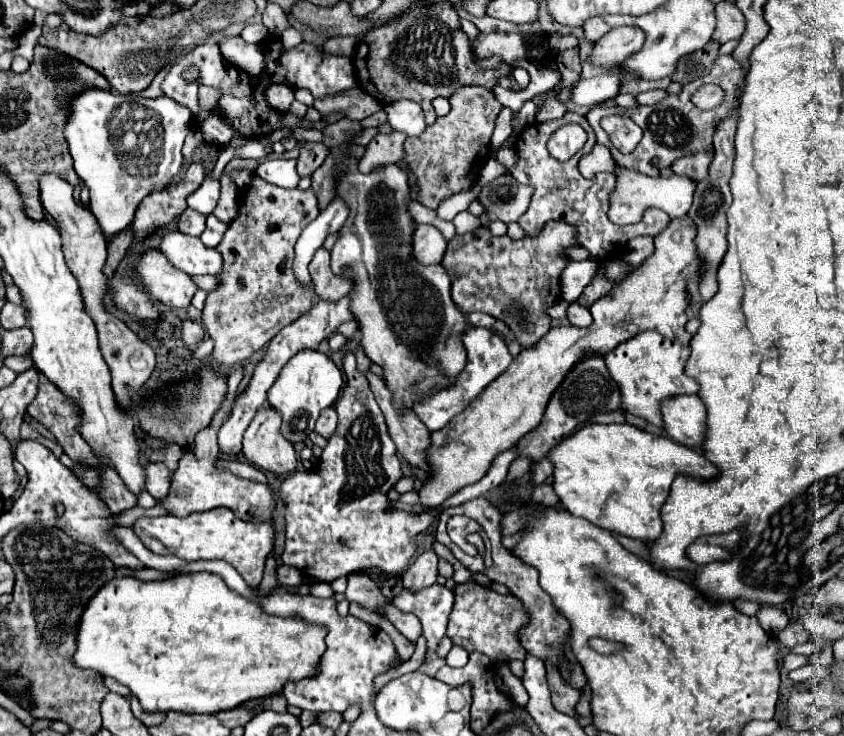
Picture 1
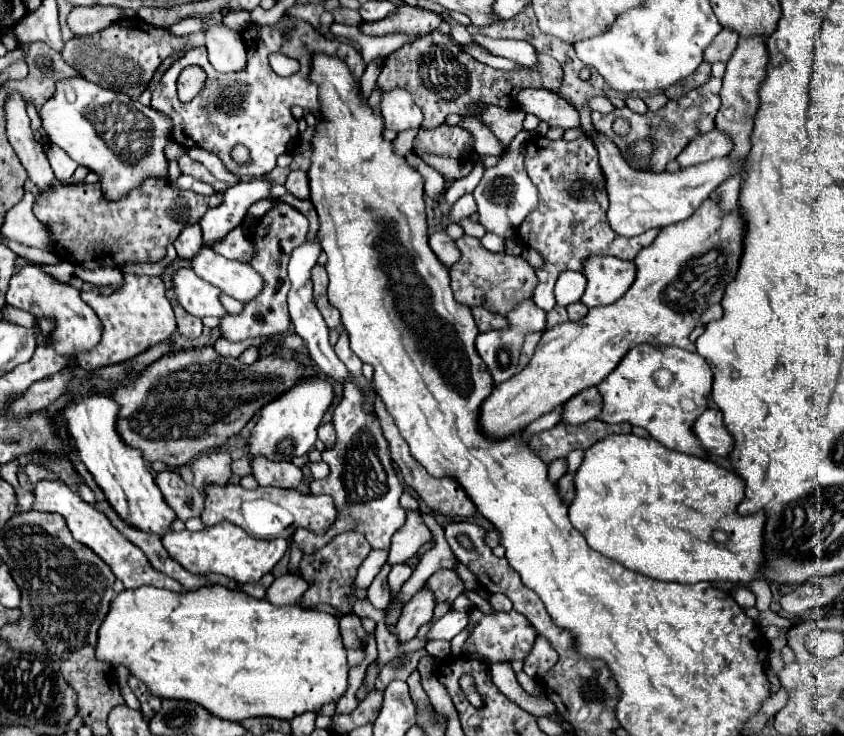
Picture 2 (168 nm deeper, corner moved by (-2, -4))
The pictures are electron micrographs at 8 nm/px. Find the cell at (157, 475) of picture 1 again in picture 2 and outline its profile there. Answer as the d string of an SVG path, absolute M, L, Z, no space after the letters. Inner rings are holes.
M162 471L162 473L158 473L156 475L156 485L160 487L166 503L174 509L174 513L178 515L180 521L188 521L190 517L200 517L202 515L202 511L204 511L204 497L200 495L200 491L196 491L196 487L192 487L190 483L186 485L184 479L176 471L172 471L172 473L170 471Z

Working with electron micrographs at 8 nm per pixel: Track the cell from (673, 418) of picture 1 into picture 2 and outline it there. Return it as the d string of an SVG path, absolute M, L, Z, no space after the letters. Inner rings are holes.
M706 409L694 423L694 433L710 455L726 457L734 449L734 437L724 429L722 413L718 409Z

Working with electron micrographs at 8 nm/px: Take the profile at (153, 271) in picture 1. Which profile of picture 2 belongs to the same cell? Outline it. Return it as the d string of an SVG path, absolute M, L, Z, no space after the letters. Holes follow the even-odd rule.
M178 269L174 273L176 301L194 317L218 317L222 319L228 311L220 303L220 289L200 279L192 269Z

